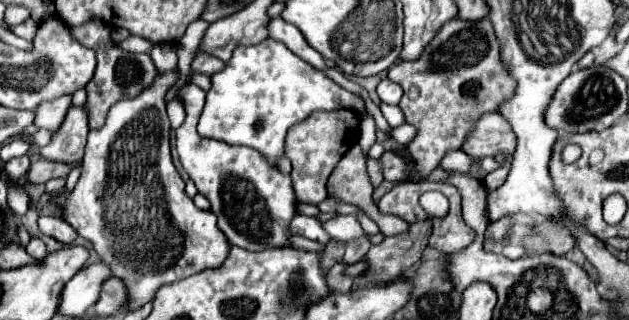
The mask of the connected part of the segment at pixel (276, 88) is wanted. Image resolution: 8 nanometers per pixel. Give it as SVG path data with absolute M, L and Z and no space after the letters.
M267 38L255 46L235 48L233 58L225 64L225 68L219 74L211 76L211 90L207 92L205 108L201 112L197 130L205 138L215 138L215 140L227 142L231 146L249 146L249 148L261 152L261 156L271 166L277 166L279 160L285 156L285 134L293 124L305 120L315 110L335 110L339 106L353 108L355 112L365 110L363 98L341 88L337 82L333 82L329 76L325 76L323 70L317 70L311 64L297 58L281 42Z

